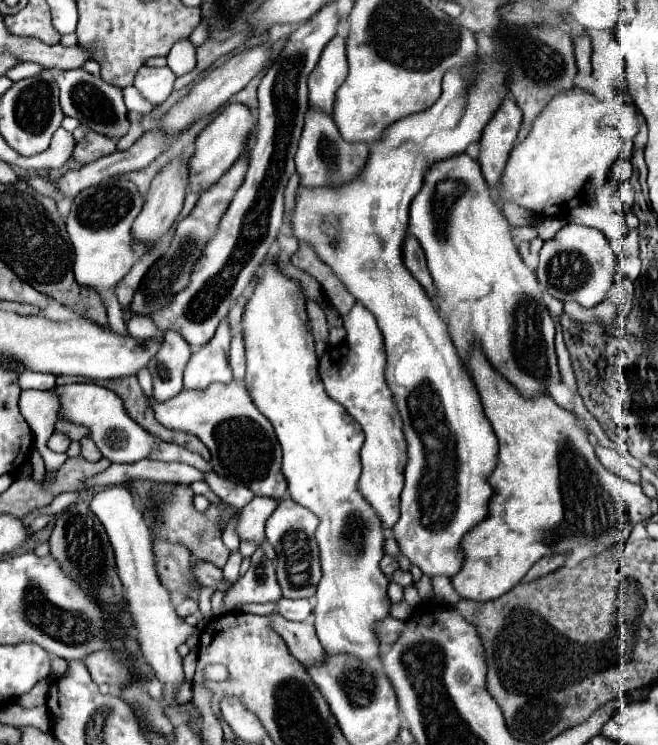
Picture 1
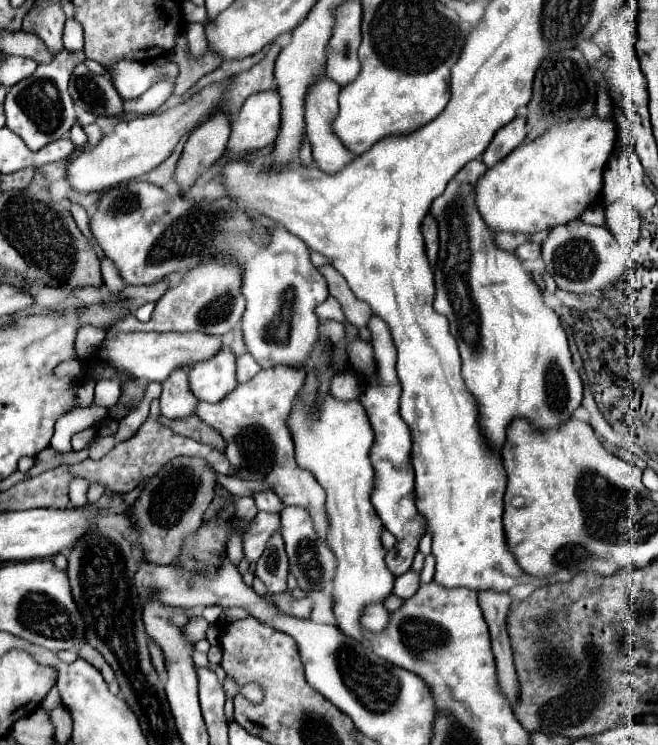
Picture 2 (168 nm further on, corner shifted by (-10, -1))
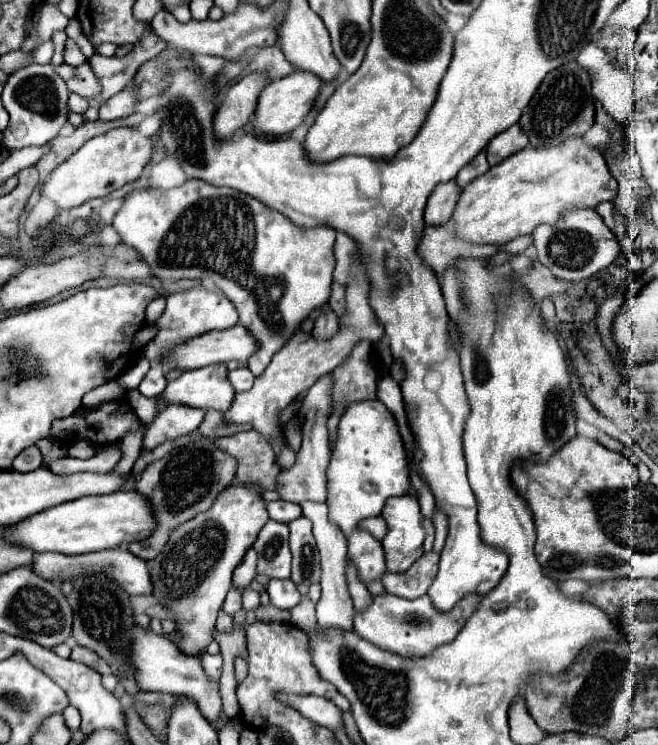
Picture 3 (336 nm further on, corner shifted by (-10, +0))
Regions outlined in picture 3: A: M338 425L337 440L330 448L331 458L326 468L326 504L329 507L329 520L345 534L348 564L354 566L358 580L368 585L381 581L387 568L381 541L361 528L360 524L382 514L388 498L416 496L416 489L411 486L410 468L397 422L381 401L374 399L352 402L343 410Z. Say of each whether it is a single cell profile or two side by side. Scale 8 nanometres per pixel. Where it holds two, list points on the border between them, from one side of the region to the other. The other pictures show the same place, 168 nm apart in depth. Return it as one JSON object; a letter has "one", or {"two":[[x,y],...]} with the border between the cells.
{"A":"one"}

